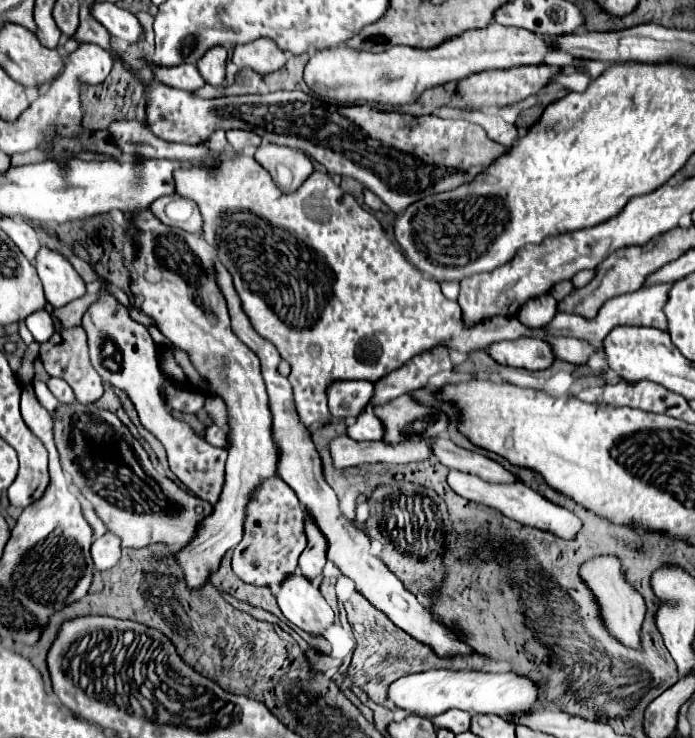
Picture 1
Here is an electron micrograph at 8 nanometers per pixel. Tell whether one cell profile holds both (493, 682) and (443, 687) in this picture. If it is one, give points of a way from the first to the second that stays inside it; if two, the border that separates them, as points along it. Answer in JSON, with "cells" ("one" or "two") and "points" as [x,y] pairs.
{"cells":"one","points":[[468,684]]}

